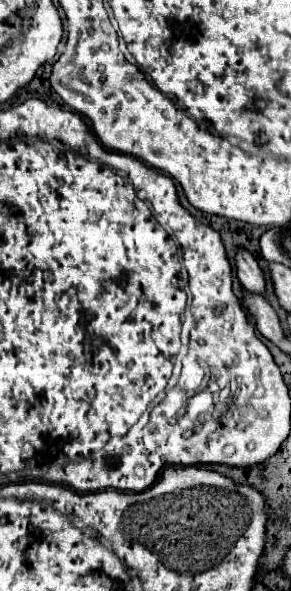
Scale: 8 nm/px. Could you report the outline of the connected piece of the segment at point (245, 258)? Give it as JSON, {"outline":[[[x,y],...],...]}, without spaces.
{"outline":[[[239,249],[235,259],[237,259],[237,277],[239,277],[241,285],[251,293],[263,295],[267,283],[265,283],[265,275],[263,275],[259,263],[245,249]]]}

